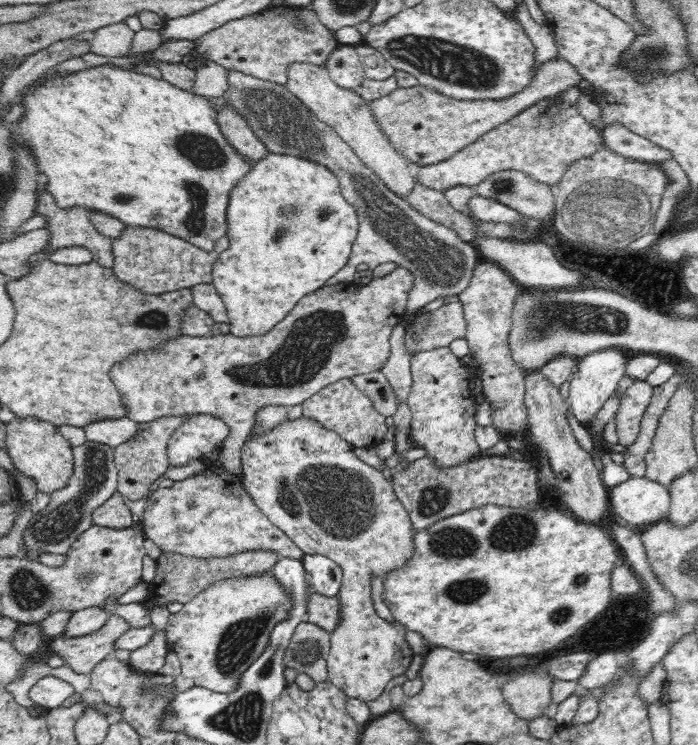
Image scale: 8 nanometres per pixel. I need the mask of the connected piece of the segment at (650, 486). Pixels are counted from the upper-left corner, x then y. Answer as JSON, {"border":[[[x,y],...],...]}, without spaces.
{"border":[[[630,477],[627,482],[621,483],[609,491],[611,517],[622,520],[622,522],[628,523],[628,525],[636,526],[639,530],[660,520],[665,520],[670,505],[671,496],[669,495],[668,488],[664,488],[656,482],[650,482],[646,477]]]}

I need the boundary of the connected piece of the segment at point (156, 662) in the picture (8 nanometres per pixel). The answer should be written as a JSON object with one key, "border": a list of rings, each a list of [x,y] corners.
{"border":[[[152,608],[153,633],[146,644],[129,652],[129,659],[126,663],[132,670],[158,674],[164,668],[166,654],[170,651],[166,636],[169,614],[170,612],[166,608]]]}

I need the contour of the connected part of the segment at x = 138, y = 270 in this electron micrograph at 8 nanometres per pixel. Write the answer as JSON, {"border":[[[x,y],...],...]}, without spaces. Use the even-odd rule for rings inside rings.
{"border":[[[130,226],[112,242],[113,272],[120,284],[148,294],[189,289],[198,284],[213,283],[213,267],[217,256],[185,242],[178,236],[167,234],[156,228]]]}

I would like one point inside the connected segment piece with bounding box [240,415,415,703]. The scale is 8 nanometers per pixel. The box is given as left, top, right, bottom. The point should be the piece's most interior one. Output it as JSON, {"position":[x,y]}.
{"position":[305,478]}

